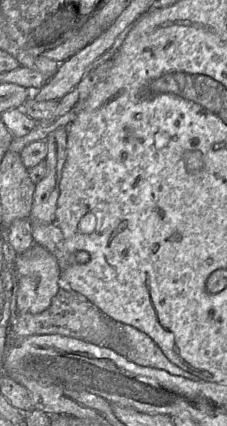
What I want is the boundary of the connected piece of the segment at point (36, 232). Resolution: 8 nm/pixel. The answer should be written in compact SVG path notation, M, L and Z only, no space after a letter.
M32 223L34 243L50 251L57 259L61 269L71 264L82 264L89 261L89 253L77 251L69 253L65 248L64 236L60 227L55 223Z

